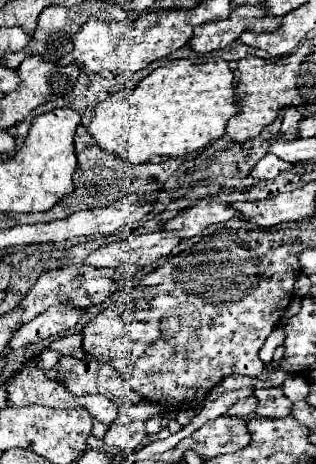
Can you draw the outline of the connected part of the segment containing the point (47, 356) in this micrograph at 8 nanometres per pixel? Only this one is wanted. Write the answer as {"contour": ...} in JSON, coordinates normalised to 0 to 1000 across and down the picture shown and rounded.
{"contour":[[[149,750],[139,759],[133,759],[120,767],[117,772],[120,789],[136,793],[139,797],[155,797],[180,784],[190,772],[193,765],[184,759]]]}

